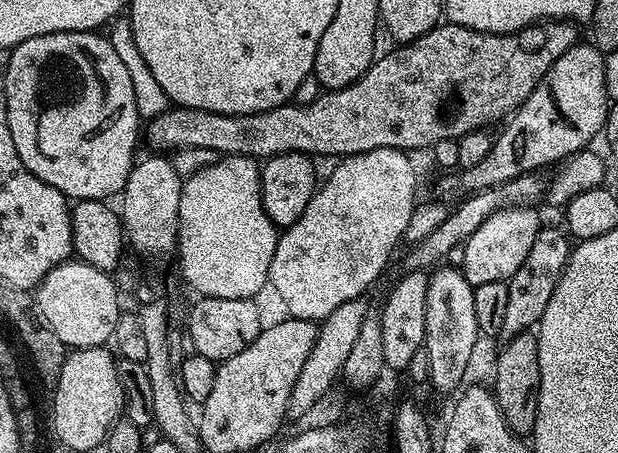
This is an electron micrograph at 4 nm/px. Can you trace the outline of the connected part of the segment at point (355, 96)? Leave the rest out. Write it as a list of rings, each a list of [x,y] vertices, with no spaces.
[[[547,20],[531,24],[527,28],[520,28],[517,32],[480,32],[479,30],[471,30],[467,26],[459,26],[442,22],[436,28],[429,32],[424,32],[419,38],[402,43],[400,46],[393,46],[386,56],[378,55],[370,65],[369,69],[358,78],[357,81],[351,82],[347,86],[335,89],[333,91],[322,91],[322,96],[314,98],[310,104],[297,104],[298,102],[290,102],[281,104],[277,108],[272,108],[266,112],[256,112],[255,114],[215,114],[207,110],[195,110],[194,108],[182,108],[180,106],[169,106],[165,112],[159,113],[157,117],[150,119],[144,125],[143,136],[149,139],[150,149],[156,150],[161,154],[171,154],[175,150],[189,147],[202,147],[206,150],[213,150],[217,153],[227,156],[251,156],[254,158],[268,158],[278,156],[281,152],[304,152],[310,157],[317,156],[335,156],[334,158],[344,158],[354,153],[366,153],[375,150],[381,146],[383,142],[401,142],[397,140],[409,140],[413,136],[413,108],[421,108],[421,128],[429,135],[429,138],[436,137],[438,140],[443,138],[460,138],[466,136],[469,132],[479,132],[488,129],[488,124],[493,124],[496,120],[504,121],[514,110],[518,108],[527,97],[533,93],[535,86],[545,77],[547,70],[551,70],[551,66],[559,59],[567,50],[571,50],[573,44],[578,43],[577,36],[578,25],[567,20]]]

